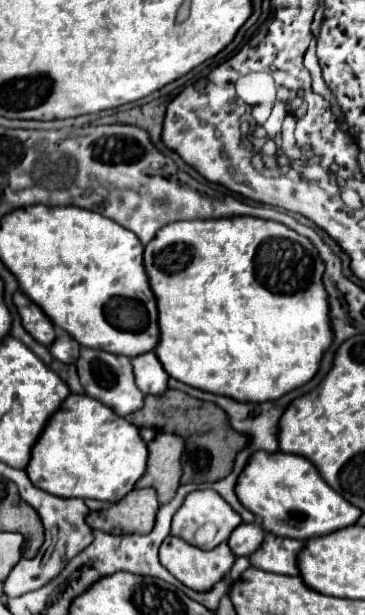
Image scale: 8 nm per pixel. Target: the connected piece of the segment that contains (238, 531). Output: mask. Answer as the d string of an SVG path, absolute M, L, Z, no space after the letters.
M240 523L228 537L228 547L236 557L248 557L264 539L264 529L256 523Z

